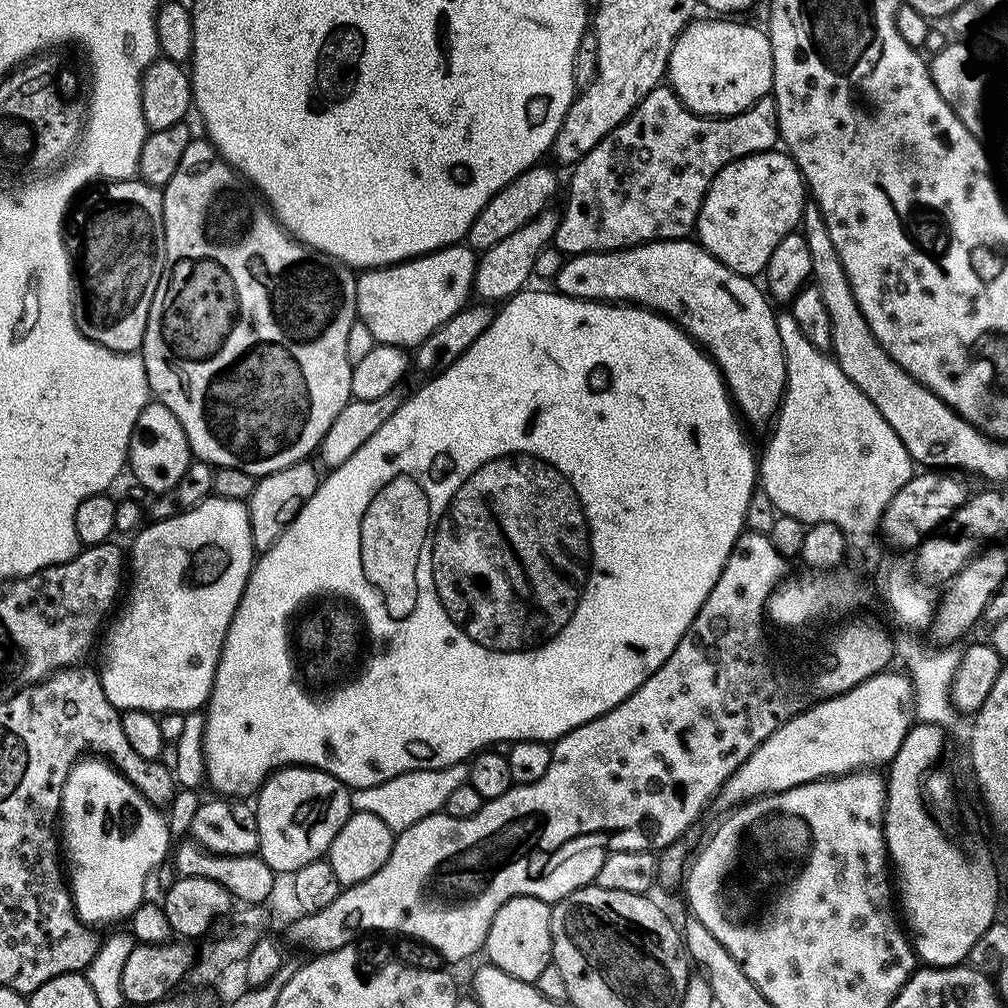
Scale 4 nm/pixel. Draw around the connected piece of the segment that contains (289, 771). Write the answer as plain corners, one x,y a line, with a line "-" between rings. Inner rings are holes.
303,766
276,769
264,781
255,800
254,811
260,839
258,855
275,873
296,872
302,866
321,859
334,842
338,830
342,830
342,826
354,811
348,785
341,782
337,776
330,775
329,772

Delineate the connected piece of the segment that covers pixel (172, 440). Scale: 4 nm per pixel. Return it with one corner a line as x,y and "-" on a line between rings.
149,406
142,410
142,414
138,414
138,422
132,431
130,438
130,446
128,447
127,467
132,468
135,483
143,486
150,494
168,494
175,490
179,485
179,480
189,466
194,461
192,455
192,447
188,444
186,434
182,430
182,422
178,422
178,418
174,418
174,414
170,414
170,410
166,410
163,406

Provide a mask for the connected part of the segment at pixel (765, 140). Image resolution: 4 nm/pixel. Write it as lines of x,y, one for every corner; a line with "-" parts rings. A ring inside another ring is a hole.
661,86
650,90
650,94
646,94
646,98
638,107
632,111
629,119
625,120
623,124
619,124
617,128
611,132
595,148
590,150
590,154
586,154
581,163
575,165
572,176
572,189
568,192
568,205
562,208
562,215
560,217
560,225
556,231
556,239
554,241
555,247
559,248
561,252
568,256
577,256
583,252
613,252
616,248
630,248
634,244
646,244
649,240
682,240
685,239
695,229
696,219
700,213
700,207
704,201
704,196
708,192
708,187
712,184
712,179
722,171
725,166
735,160
741,160
744,156
753,156
755,152
770,152
777,147
778,144
778,129
776,126
776,114
771,107
757,106
755,108
748,108
745,112
739,112
733,116
696,116
689,112
684,103
677,98
675,92
671,87
-
628,148
636,148
636,152
640,156
644,156
640,160
640,168
628,168

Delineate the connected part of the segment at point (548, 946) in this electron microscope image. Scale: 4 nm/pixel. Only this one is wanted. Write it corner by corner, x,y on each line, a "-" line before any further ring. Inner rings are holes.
510,898
494,914
494,922
490,922
490,930
486,934
486,942
482,949
487,963
498,970
510,974
510,978
518,978
527,984
536,984
544,971
549,971
552,964
552,935
550,934
551,907
538,898

